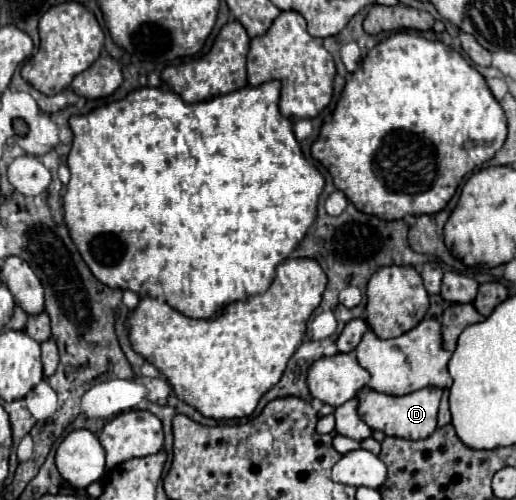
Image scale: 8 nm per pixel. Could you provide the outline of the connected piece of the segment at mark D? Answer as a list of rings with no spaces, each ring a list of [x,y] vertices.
[[[425,386],[405,396],[387,396],[371,388],[361,388],[357,392],[357,400],[359,400],[359,406],[357,406],[359,418],[371,430],[381,430],[387,436],[419,440],[419,438],[427,438],[437,428],[437,408],[441,400],[441,388]]]

